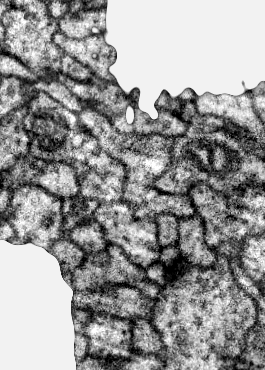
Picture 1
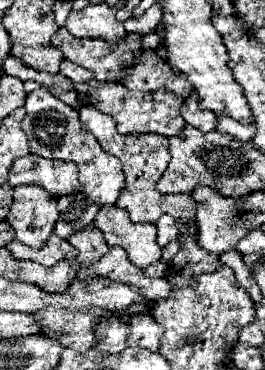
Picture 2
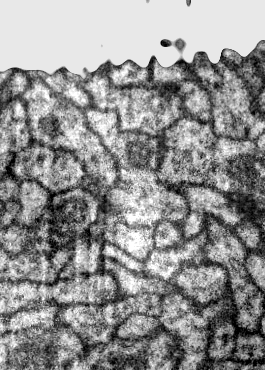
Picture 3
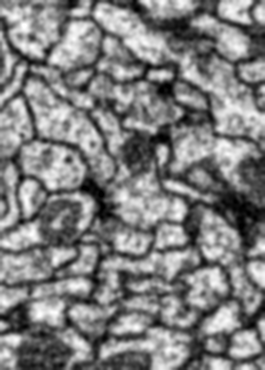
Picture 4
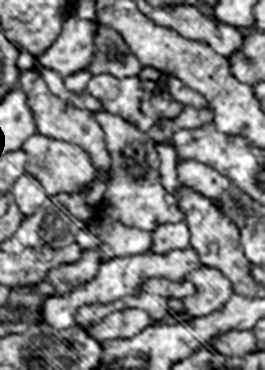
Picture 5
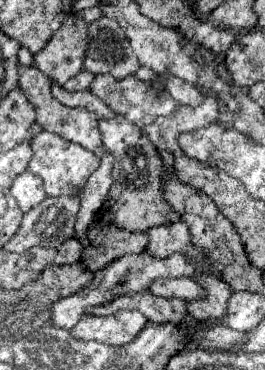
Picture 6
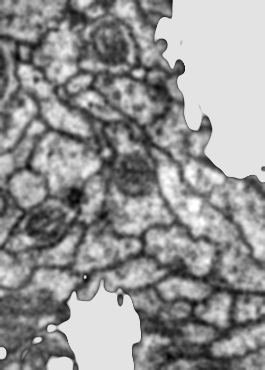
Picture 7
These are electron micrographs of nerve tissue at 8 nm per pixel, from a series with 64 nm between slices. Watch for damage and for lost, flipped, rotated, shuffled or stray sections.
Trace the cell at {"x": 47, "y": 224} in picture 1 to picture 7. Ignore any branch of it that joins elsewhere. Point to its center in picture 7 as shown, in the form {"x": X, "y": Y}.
{"x": 29, "y": 190}

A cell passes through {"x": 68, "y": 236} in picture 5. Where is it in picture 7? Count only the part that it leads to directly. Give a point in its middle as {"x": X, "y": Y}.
{"x": 44, "y": 226}

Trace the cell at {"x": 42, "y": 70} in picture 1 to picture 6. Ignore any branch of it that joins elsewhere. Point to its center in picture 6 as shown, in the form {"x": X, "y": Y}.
{"x": 30, "y": 11}

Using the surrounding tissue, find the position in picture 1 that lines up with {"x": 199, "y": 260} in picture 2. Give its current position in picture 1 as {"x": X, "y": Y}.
{"x": 199, "y": 260}

